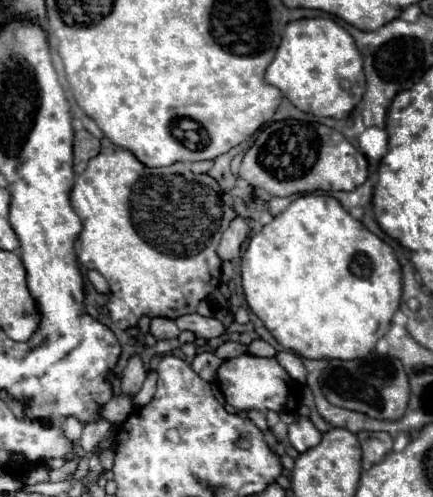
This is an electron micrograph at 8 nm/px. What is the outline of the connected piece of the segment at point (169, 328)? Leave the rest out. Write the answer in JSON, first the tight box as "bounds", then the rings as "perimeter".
{"bounds":[150,317,180,340],"perimeter":[[[154,317],[150,323],[150,333],[157,340],[174,339],[180,335],[180,329],[176,327],[176,323],[172,319],[164,319],[164,317]]]}

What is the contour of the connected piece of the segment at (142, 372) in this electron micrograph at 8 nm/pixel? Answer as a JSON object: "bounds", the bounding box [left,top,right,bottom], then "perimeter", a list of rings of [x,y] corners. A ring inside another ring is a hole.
{"bounds":[120,355,146,397],"perimeter":[[[134,355],[134,357],[128,361],[128,365],[126,365],[124,373],[122,373],[122,379],[120,379],[120,393],[134,397],[134,395],[140,391],[144,379],[146,379],[146,369],[144,369],[142,361]]]}

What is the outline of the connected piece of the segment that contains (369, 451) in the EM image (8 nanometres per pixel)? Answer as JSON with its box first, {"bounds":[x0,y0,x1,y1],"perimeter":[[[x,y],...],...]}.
{"bounds":[358,433,392,469],"perimeter":[[[360,433],[358,435],[360,445],[362,445],[362,467],[370,469],[378,461],[382,461],[390,451],[392,451],[392,437],[388,433]]]}

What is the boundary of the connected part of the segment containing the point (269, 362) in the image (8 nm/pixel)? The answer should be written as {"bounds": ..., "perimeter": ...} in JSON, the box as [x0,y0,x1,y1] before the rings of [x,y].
{"bounds":[218,353,298,411],"perimeter":[[[244,353],[234,359],[226,359],[218,369],[218,383],[220,391],[228,405],[236,407],[238,411],[294,411],[298,407],[298,399],[290,397],[288,387],[288,373],[278,365],[276,359],[262,359],[250,353]]]}

